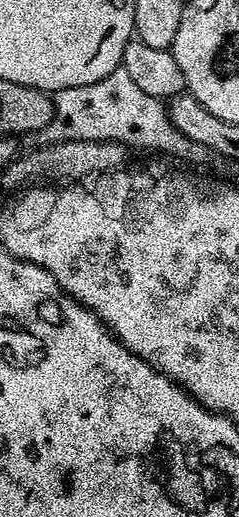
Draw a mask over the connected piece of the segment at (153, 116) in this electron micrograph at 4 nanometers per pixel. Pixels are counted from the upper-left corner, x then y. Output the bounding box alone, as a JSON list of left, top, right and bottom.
[39,66,211,164]

